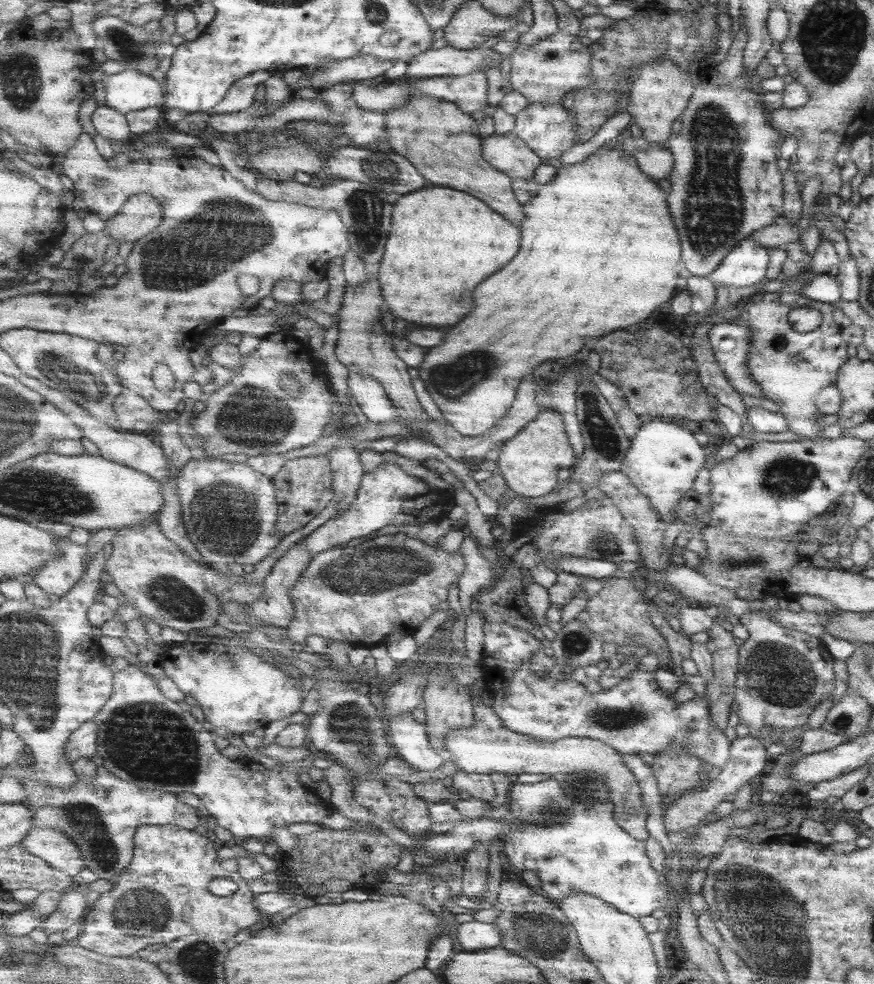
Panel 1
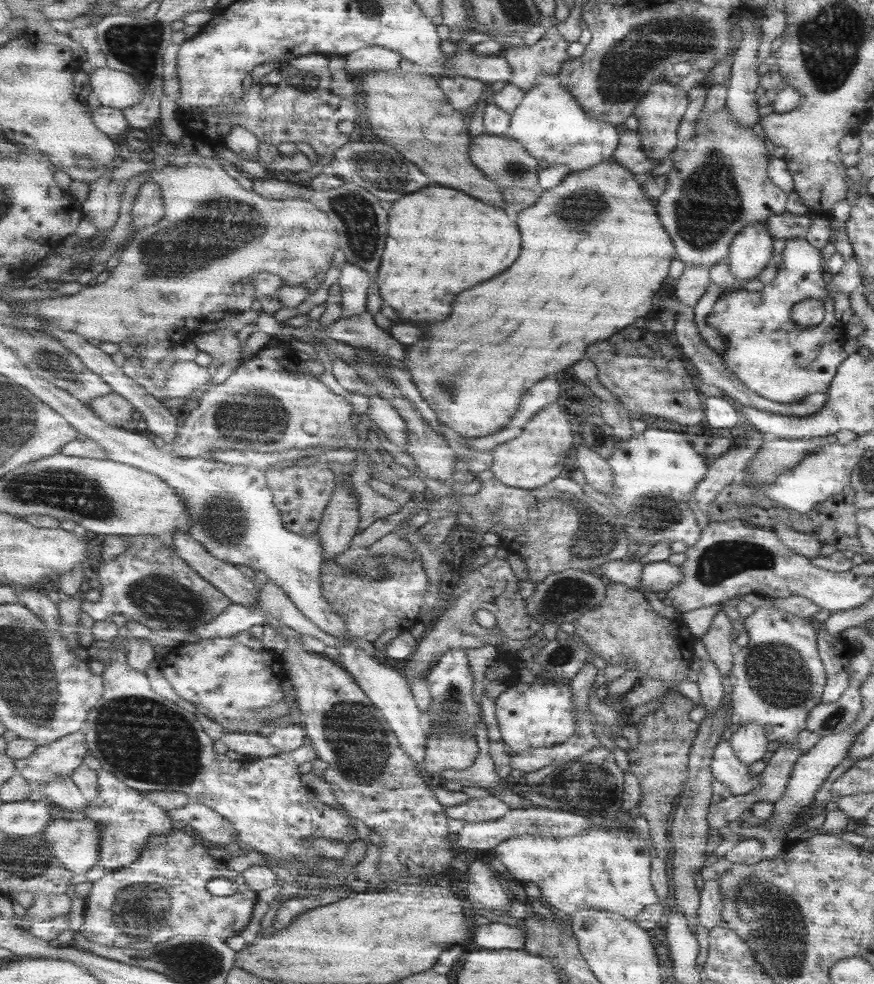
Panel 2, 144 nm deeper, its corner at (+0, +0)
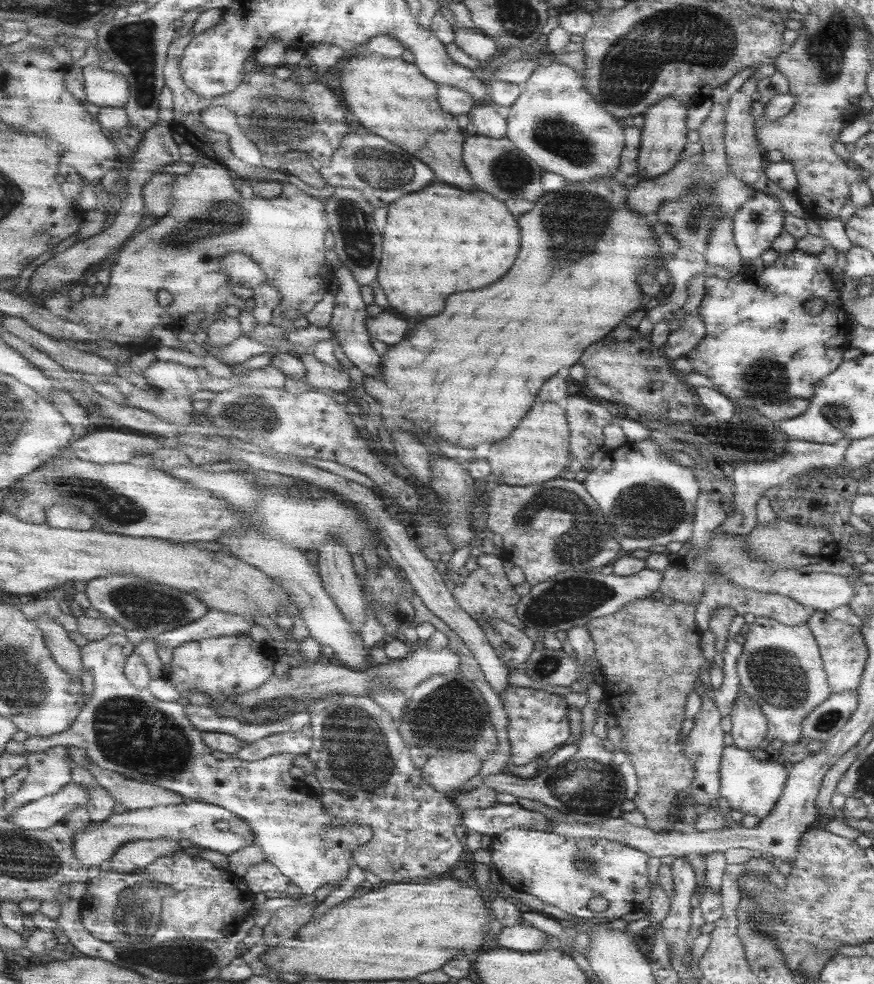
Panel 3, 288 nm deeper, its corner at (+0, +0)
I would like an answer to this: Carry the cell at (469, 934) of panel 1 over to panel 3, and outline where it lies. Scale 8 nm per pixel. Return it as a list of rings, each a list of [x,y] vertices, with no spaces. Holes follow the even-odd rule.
[[[517,924],[517,926],[505,926],[491,940],[497,942],[497,946],[493,946],[493,948],[507,948],[507,950],[515,950],[515,952],[539,952],[547,944],[547,938],[549,938],[549,934],[545,934],[537,928]]]

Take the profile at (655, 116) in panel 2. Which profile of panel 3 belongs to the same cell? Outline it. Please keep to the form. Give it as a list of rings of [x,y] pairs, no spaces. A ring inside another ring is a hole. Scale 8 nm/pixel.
[[[665,98],[647,114],[643,116],[645,126],[643,126],[643,146],[641,146],[641,156],[639,156],[639,176],[645,180],[653,180],[659,176],[667,176],[677,164],[679,164],[679,154],[687,146],[687,130],[689,130],[689,106],[685,106],[677,98]]]

